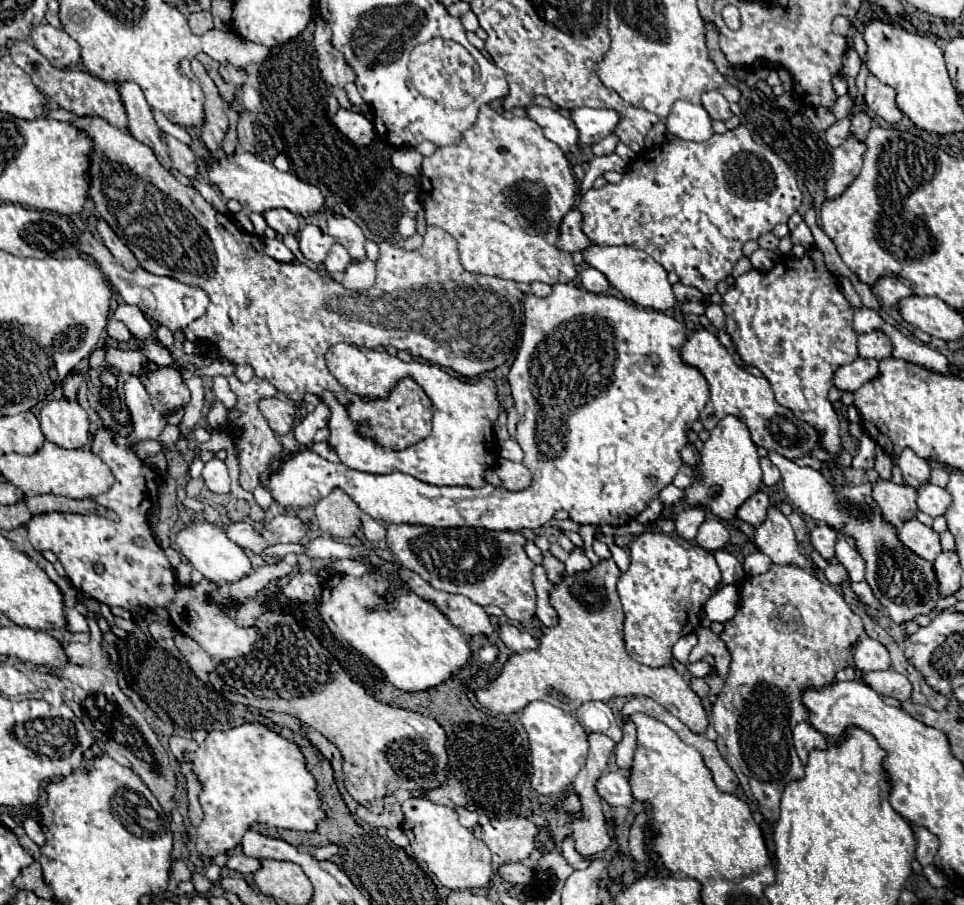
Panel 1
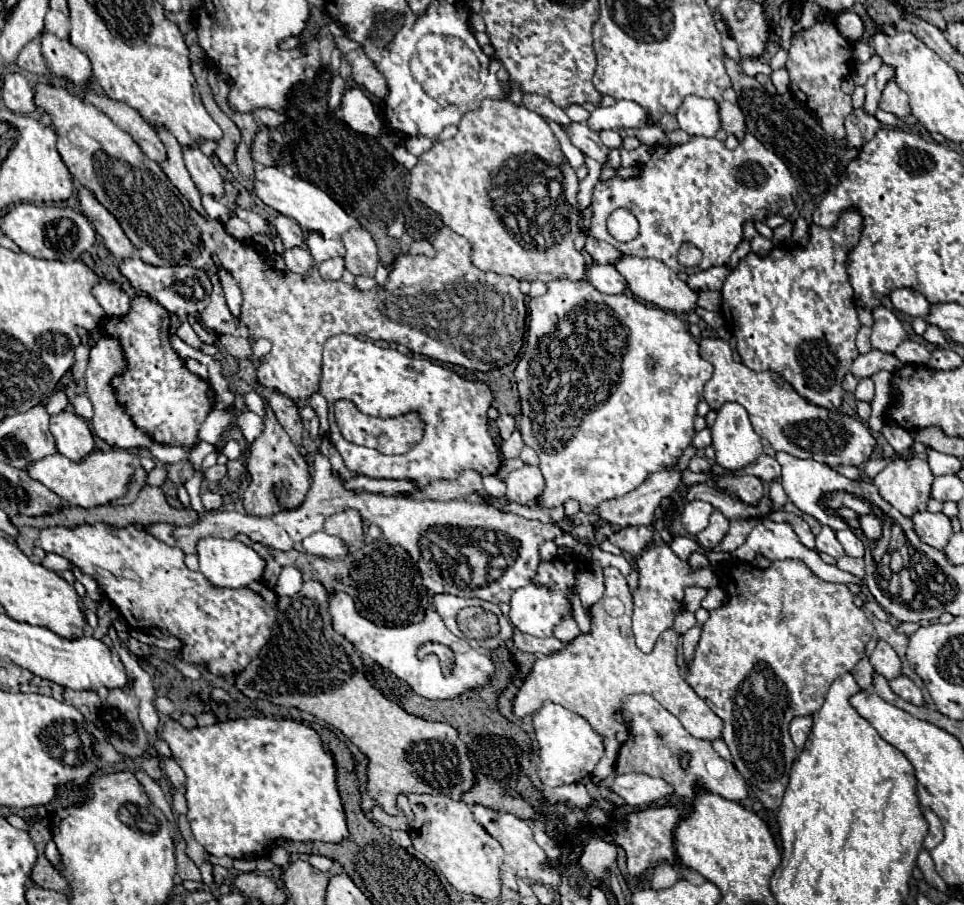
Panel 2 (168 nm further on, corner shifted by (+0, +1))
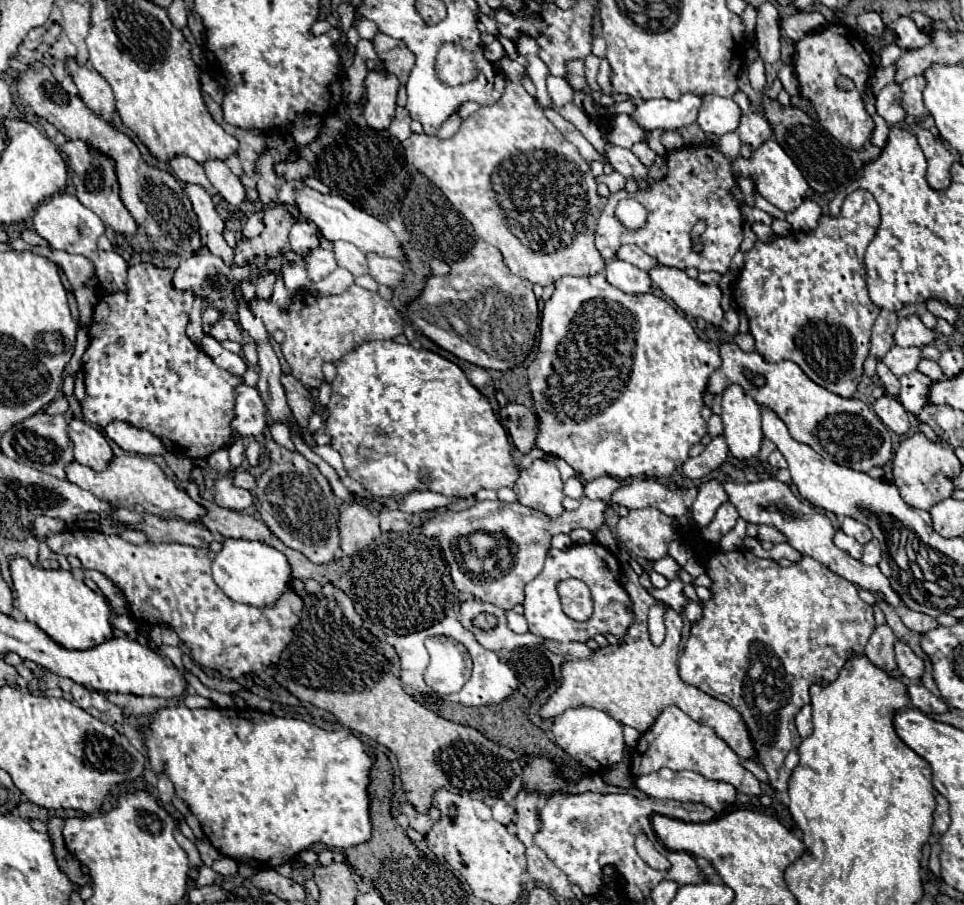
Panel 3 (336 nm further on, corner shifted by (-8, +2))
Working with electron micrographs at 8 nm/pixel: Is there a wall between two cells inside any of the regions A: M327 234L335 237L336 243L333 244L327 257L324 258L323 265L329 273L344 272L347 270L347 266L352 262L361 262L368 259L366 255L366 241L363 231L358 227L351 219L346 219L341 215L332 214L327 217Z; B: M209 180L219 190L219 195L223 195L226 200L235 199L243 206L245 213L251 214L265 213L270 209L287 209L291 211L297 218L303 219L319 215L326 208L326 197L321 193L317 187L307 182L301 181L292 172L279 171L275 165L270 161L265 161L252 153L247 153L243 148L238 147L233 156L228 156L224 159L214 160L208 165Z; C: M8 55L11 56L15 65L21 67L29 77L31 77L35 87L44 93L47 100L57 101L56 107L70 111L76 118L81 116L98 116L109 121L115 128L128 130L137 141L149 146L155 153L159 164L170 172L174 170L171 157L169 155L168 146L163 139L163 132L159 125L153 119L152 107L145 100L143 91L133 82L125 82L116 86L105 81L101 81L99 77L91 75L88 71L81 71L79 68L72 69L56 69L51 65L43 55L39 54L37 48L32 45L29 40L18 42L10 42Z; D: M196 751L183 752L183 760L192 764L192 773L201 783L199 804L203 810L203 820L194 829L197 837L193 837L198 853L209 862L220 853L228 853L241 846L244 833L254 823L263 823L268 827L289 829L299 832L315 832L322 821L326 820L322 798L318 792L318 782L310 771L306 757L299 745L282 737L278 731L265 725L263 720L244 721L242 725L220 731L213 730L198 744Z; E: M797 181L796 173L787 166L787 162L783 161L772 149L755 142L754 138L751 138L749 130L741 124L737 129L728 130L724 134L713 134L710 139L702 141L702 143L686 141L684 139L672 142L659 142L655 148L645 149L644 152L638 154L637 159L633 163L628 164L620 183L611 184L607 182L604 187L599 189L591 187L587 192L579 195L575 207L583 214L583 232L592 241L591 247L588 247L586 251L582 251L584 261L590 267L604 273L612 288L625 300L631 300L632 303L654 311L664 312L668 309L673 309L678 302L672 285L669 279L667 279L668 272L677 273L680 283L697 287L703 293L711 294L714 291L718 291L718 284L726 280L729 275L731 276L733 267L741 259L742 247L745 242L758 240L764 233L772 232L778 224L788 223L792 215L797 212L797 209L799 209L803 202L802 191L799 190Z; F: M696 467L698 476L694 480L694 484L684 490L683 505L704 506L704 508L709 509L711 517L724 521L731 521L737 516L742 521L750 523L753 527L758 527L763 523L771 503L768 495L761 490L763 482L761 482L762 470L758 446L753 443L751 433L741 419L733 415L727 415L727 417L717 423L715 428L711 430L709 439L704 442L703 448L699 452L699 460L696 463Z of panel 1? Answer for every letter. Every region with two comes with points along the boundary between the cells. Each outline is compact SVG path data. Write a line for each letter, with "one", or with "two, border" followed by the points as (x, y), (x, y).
A: two, border (336, 242), (346, 250), (352, 261)
B: one
C: two, border (118, 86), (117, 90), (126, 112), (127, 128)
D: one
E: two, border (592, 244), (627, 245), (640, 248), (650, 254), (667, 272)
F: two, border (760, 490), (753, 492), (736, 509), (736, 515)

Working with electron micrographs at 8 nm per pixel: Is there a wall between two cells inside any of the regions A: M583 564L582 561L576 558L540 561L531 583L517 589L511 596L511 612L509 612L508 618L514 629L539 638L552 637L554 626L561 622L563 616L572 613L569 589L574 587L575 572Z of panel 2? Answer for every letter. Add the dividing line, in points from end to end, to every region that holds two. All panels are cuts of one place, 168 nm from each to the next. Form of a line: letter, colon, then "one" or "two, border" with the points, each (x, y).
A: one

